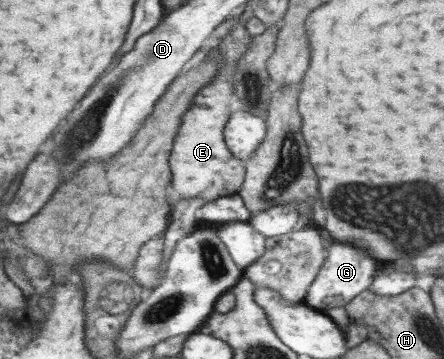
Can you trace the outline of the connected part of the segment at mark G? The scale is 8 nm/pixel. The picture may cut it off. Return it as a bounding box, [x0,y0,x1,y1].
[301,242,381,311]

